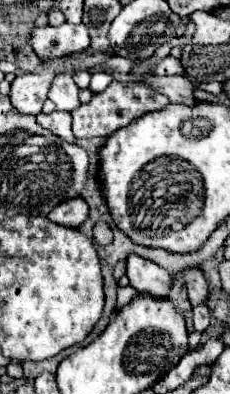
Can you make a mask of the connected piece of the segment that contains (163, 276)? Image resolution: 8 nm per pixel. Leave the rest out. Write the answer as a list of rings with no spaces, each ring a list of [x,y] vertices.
[[[130,254],[126,262],[128,262],[126,274],[130,278],[132,288],[136,288],[140,294],[152,294],[158,298],[164,298],[168,294],[174,278],[168,276],[168,272],[162,266],[136,254]]]

